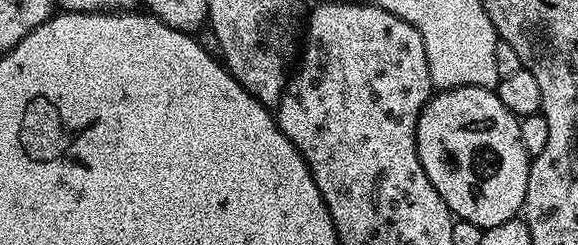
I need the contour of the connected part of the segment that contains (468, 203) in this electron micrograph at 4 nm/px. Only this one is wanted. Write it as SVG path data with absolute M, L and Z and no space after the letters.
M461 86L455 90L439 90L423 108L422 115L418 118L418 155L420 156L420 164L424 164L424 172L428 172L428 180L432 180L432 188L436 188L436 192L440 192L444 204L448 204L448 208L455 219L489 228L504 224L509 218L515 217L523 209L526 200L526 189L528 188L528 172L530 171L532 159L520 140L518 123L519 119L515 118L512 112L508 112L508 108L504 108L504 104L500 104L497 93L485 86Z

